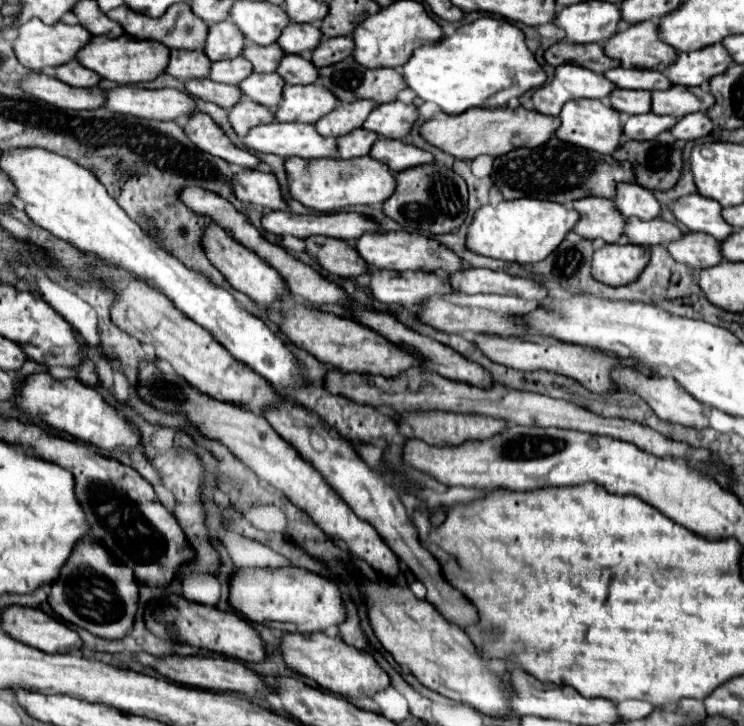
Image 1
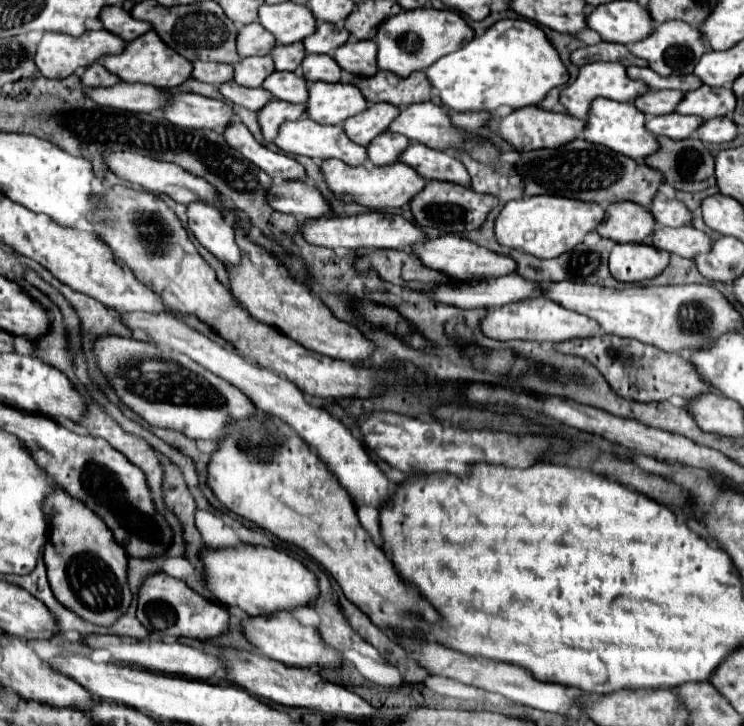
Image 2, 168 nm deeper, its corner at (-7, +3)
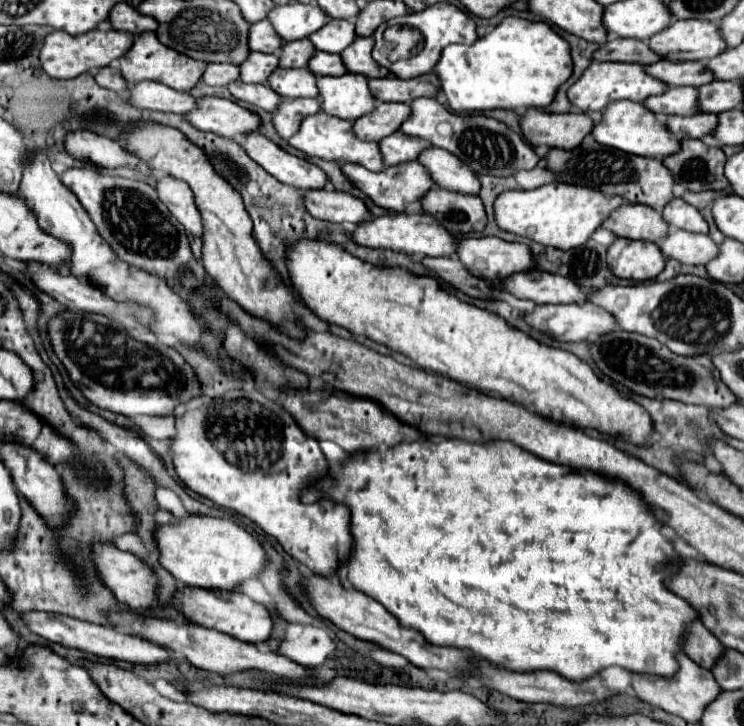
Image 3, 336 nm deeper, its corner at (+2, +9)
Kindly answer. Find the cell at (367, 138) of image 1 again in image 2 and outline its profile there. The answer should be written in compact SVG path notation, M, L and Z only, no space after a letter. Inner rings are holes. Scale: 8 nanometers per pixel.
M383 131L367 145L367 159L375 165L395 163L397 155L403 151L403 147L407 147L407 143L409 143L407 137L399 133Z

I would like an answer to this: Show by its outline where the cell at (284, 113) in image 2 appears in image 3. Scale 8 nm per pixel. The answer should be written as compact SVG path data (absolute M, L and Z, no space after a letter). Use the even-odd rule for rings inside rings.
M284 99L278 111L274 113L274 125L280 137L290 139L300 131L300 123L304 117L322 111L320 99Z

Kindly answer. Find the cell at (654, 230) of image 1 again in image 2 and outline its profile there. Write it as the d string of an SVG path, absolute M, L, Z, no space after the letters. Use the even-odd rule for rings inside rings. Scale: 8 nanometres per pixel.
M657 225L653 235L651 235L651 243L657 249L693 259L695 253L705 253L707 249L711 249L711 239L709 235L705 235L703 231L685 225L685 227L661 227Z

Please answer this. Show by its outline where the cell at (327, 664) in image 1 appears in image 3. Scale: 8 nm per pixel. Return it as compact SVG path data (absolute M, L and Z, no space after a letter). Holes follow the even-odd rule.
M200 587L182 589L182 591L174 593L174 607L180 613L184 613L184 617L190 623L228 633L246 643L254 643L254 645L262 643L272 633L272 617L266 611L266 607L252 601L250 597L246 597L242 593L236 593L236 591L206 591Z

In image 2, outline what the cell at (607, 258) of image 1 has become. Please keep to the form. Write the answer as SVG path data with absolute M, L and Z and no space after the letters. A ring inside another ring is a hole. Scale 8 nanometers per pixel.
M617 243L609 255L611 275L623 283L653 279L667 265L669 253L645 243Z

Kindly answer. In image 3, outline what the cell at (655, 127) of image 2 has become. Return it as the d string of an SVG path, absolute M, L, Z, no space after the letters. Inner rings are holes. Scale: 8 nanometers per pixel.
M700 113L694 117L664 117L666 127L676 137L690 137L690 139L704 139L706 135L712 135L712 131L718 125L718 115L714 113Z

